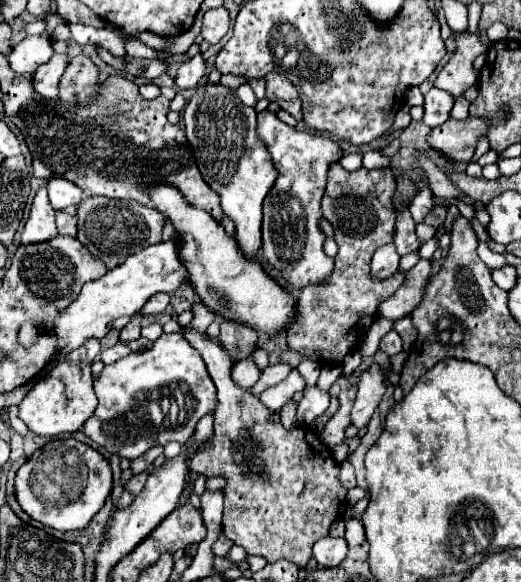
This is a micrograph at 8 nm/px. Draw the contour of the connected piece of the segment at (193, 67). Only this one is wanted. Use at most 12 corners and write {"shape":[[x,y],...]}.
{"shape":[[195,55],[179,65],[173,79],[179,89],[197,87],[205,61]]}

